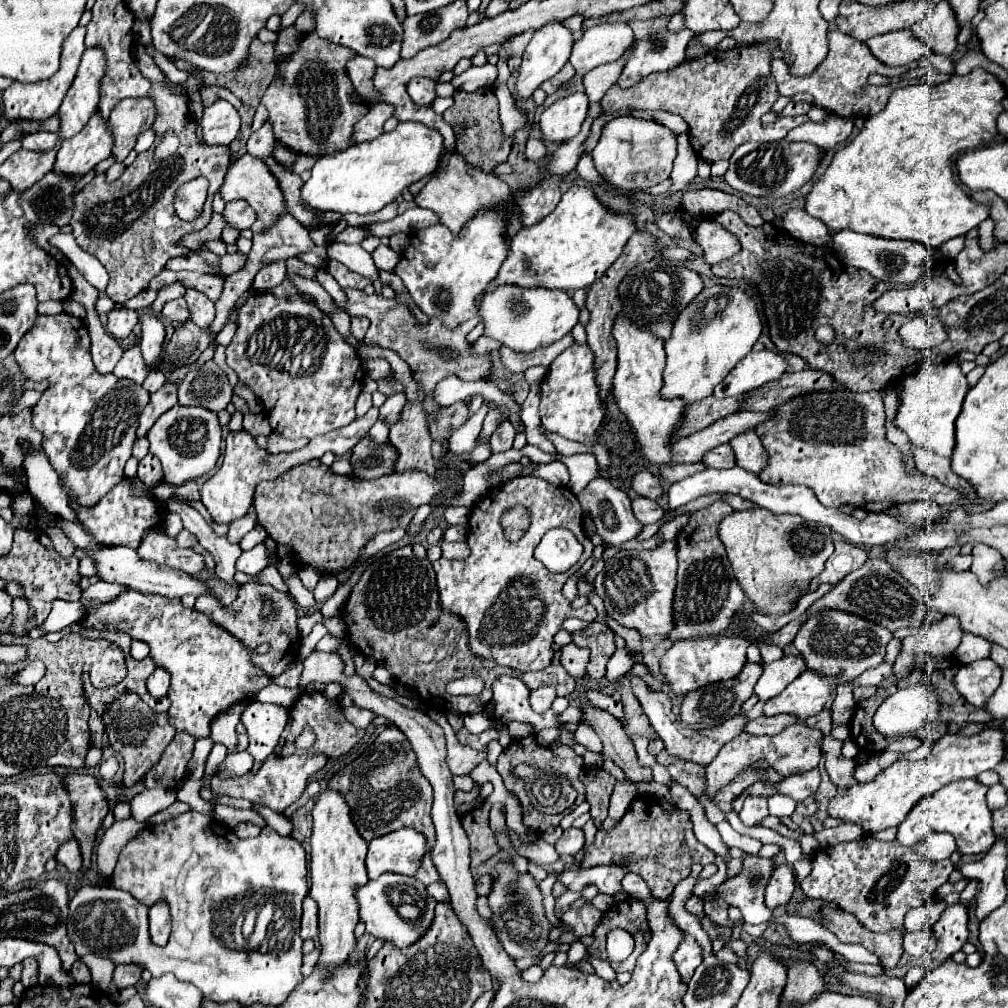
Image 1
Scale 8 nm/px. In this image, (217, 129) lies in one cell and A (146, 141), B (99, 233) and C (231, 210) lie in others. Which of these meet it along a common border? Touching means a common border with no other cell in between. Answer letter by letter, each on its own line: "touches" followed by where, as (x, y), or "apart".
A: apart
B: touches (218, 145)
C: apart

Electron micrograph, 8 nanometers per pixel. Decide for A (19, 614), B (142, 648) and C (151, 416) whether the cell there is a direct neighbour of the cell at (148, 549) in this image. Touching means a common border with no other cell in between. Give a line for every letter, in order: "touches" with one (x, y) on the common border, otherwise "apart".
A: apart
B: apart
C: apart

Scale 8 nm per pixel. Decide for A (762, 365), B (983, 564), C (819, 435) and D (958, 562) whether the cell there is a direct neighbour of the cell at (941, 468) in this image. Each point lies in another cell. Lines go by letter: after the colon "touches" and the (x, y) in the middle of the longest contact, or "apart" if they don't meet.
A: apart
B: apart
C: touches (937, 478)
D: apart

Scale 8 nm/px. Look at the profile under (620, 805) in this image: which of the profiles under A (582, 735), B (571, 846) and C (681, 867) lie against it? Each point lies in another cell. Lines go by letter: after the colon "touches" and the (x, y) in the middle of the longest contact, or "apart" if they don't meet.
A: apart
B: apart
C: touches (627, 806)

